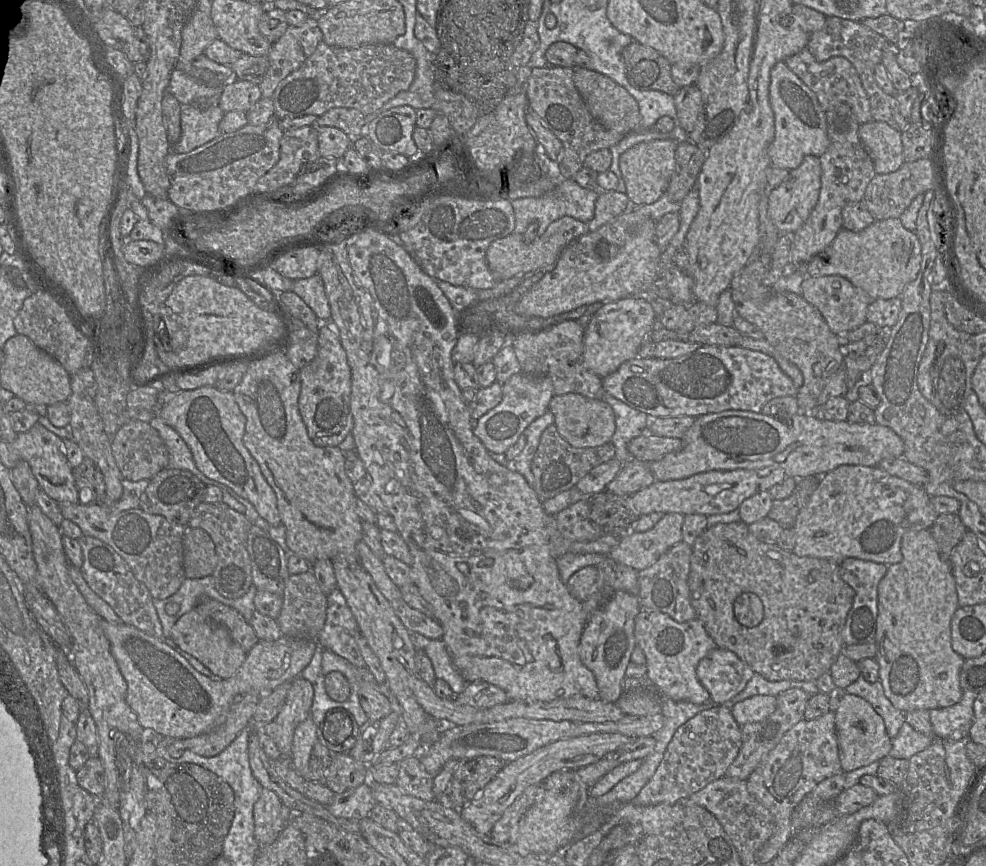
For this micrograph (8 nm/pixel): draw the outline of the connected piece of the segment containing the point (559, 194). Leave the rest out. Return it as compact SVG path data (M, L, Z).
M559 179L556 187L550 193L540 197L513 200L511 201L515 215L515 228L513 233L524 234L532 222L537 222L537 237L540 237L552 222L564 216L569 216L582 222L588 222L594 217L595 202L599 191L582 188L573 179Z

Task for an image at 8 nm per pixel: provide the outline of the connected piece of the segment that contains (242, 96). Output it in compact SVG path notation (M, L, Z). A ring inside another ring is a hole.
M236 79L225 85L218 97L218 105L224 113L230 111L249 111L262 98L259 85Z

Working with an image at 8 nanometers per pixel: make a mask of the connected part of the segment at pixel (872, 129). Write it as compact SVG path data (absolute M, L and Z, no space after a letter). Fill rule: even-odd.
M872 120L861 124L858 136L876 174L895 172L905 163L902 134L887 123Z

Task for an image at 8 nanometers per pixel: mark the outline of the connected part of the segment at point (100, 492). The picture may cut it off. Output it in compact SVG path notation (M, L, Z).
M88 457L72 469L78 503L84 505L103 504L106 487L104 476L98 466Z

